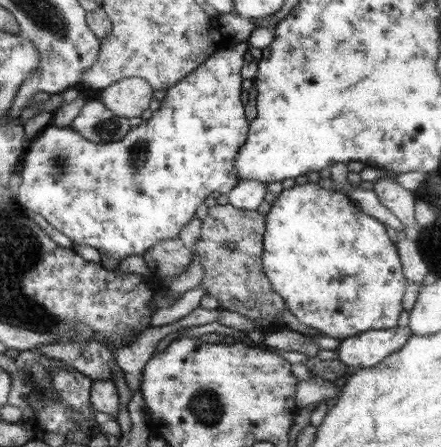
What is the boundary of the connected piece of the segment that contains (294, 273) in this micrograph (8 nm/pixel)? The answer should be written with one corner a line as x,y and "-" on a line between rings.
316,182
284,189
271,204
262,264
274,290
285,298
289,311
303,325
327,337
345,339
367,330
393,329
403,313
407,277
403,277
398,247
387,237
385,224
361,211
341,190
325,189

